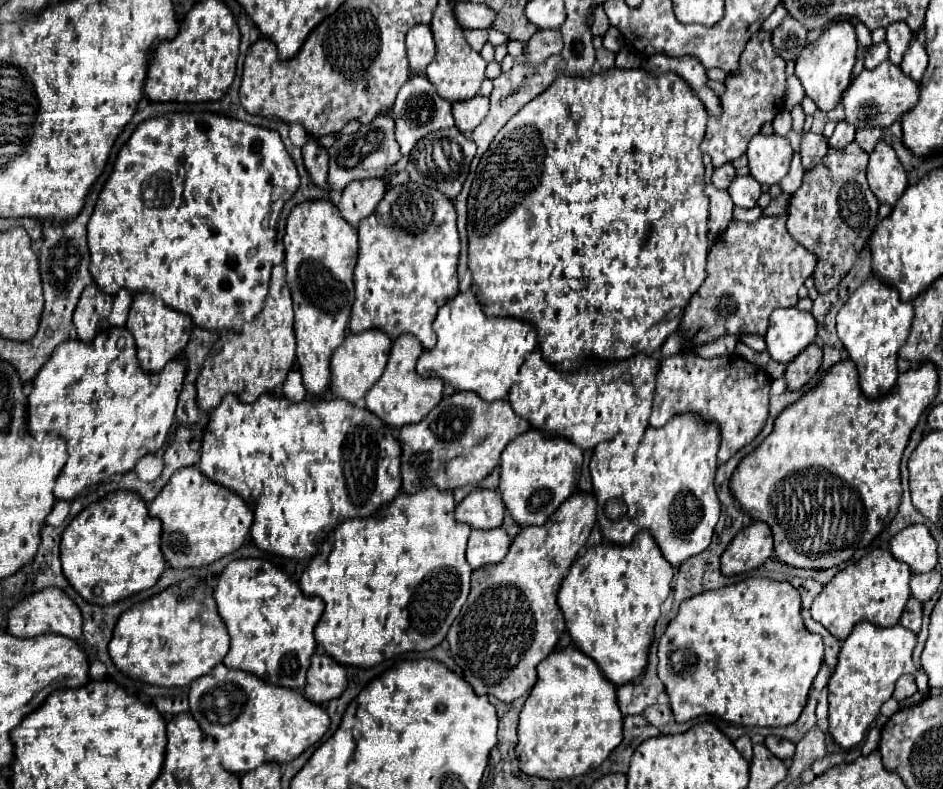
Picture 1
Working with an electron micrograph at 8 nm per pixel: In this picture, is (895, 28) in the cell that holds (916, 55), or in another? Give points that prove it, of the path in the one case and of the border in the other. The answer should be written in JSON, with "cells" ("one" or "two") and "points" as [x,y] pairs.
{"cells":"two","points":[[900,66],[902,64],[902,61],[904,60],[904,55],[906,54],[906,51],[910,48],[911,42],[915,38]]}

